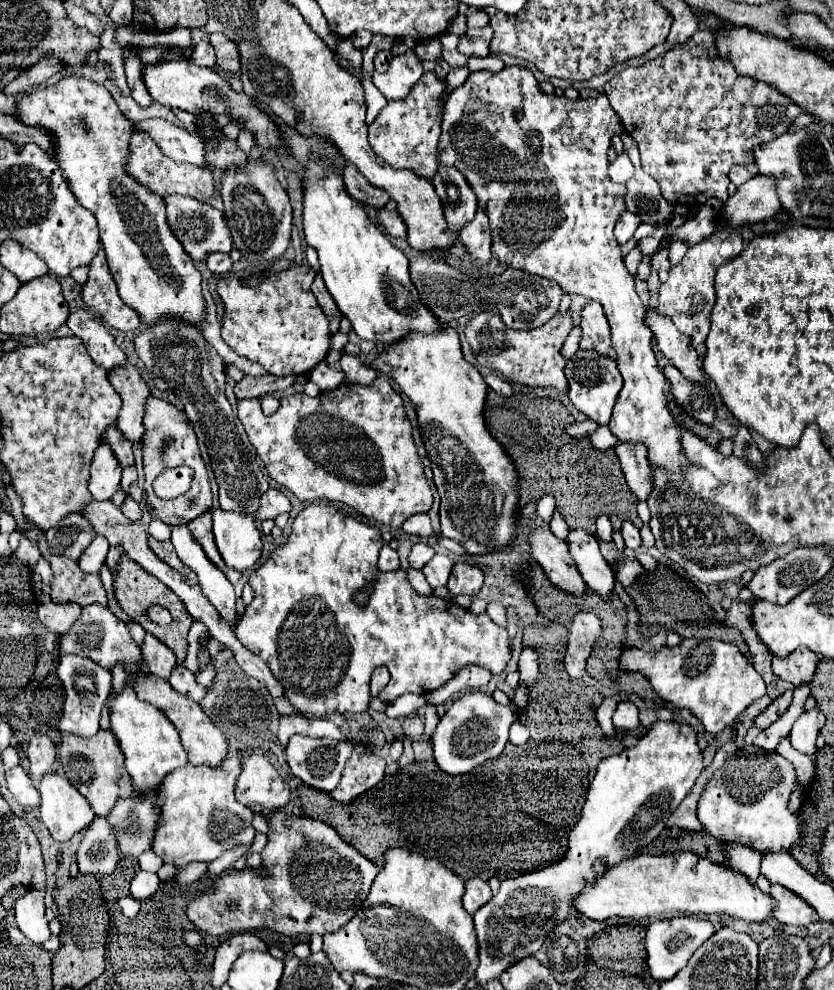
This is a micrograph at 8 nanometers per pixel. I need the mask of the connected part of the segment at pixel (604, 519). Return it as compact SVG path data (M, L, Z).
M600 514L598 520L596 520L596 526L598 526L598 536L604 540L604 542L610 542L612 540L612 524L610 524L610 518L606 514Z

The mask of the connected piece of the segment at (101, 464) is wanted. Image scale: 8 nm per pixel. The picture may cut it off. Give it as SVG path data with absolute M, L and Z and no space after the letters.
M100 444L96 448L92 466L90 466L90 478L88 478L88 490L94 500L110 500L116 492L116 486L120 484L120 464L112 456L112 450L108 444Z

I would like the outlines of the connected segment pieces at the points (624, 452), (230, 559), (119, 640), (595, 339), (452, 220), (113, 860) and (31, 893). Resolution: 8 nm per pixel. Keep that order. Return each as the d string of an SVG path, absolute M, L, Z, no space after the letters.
M618 442L614 450L622 464L622 472L626 476L628 488L638 496L638 500L646 500L652 490L652 476L650 476L648 452L644 450L644 444Z
M212 510L216 546L224 562L234 570L252 568L262 556L262 536L252 516L240 512Z
M90 604L86 608L82 608L82 614L74 622L72 630L68 630L66 634L60 636L60 652L86 656L106 670L110 670L116 664L122 664L122 666L124 664L136 664L142 674L150 674L148 664L142 658L140 646L132 640L126 624L116 614L112 614L106 606L100 606L100 604Z
M588 300L582 314L580 314L580 348L584 350L596 350L602 356L608 356L616 360L616 352L610 346L610 326L606 322L606 314L600 306L600 302Z
M440 166L432 178L432 184L442 200L450 230L460 232L460 228L476 214L478 202L474 190L468 186L464 174L460 174L454 166Z
M104 816L92 820L76 854L80 874L102 876L116 870L122 854L118 850L118 838L114 832L116 828L112 828Z
M32 888L16 900L16 906L14 906L16 924L34 944L42 944L50 938L50 928L44 912L46 912L46 906L44 906L42 890Z

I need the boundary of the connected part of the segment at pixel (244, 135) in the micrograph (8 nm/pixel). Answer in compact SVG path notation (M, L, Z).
M240 131L237 138L238 148L240 148L245 153L249 154L254 146L254 137L249 131Z

